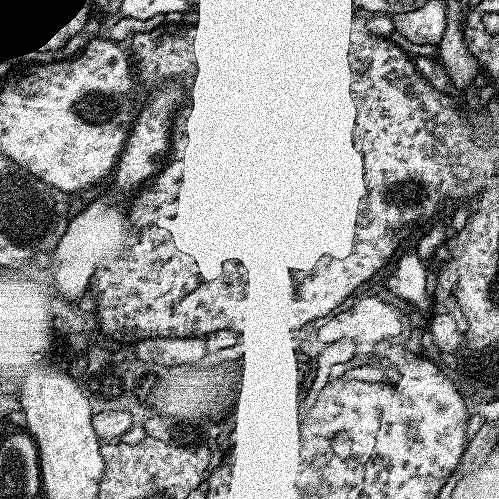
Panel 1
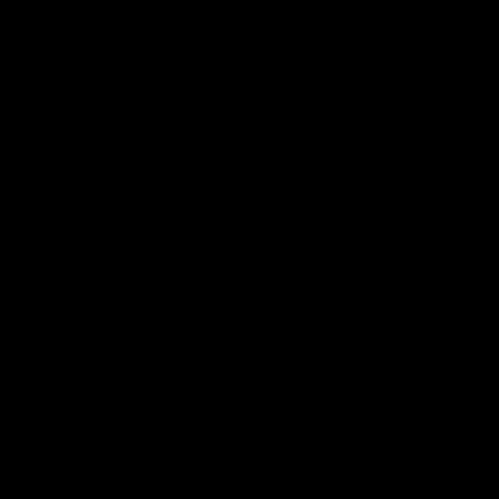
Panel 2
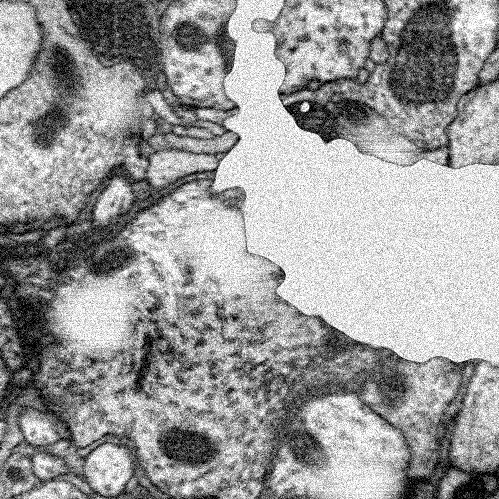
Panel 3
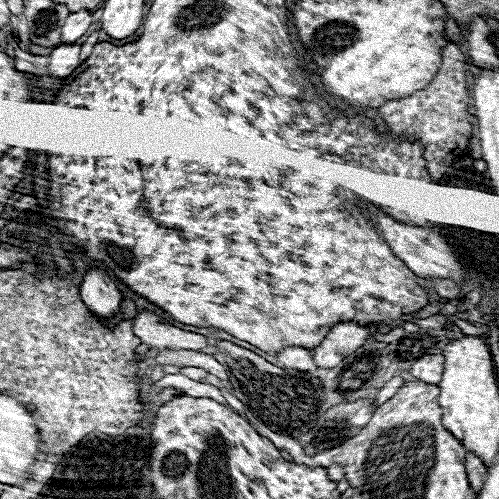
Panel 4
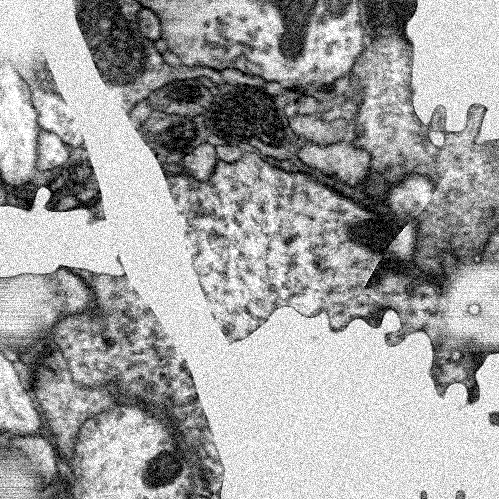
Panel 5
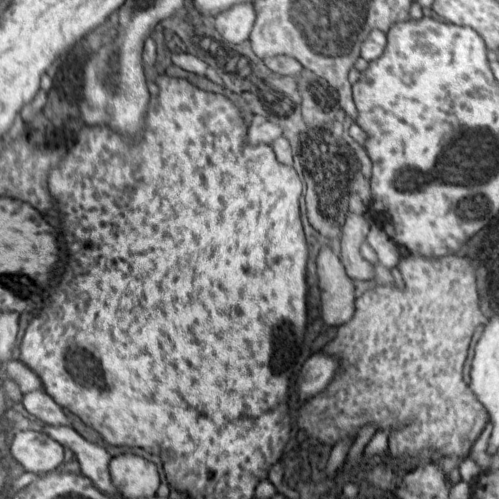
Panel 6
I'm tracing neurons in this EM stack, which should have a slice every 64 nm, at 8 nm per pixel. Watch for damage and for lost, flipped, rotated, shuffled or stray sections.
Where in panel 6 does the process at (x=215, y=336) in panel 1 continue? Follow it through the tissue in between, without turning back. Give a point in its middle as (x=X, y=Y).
(x=283, y=152)

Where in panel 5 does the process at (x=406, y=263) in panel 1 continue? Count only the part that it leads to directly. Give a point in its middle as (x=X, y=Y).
(x=412, y=198)

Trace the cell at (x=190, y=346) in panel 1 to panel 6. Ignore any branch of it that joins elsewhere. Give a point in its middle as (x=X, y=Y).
(x=260, y=130)

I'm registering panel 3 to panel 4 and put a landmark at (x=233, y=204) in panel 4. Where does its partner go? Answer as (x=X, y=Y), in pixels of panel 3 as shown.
(x=230, y=315)

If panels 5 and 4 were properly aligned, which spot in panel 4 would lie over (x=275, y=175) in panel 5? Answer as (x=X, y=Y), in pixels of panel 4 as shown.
(x=234, y=324)

